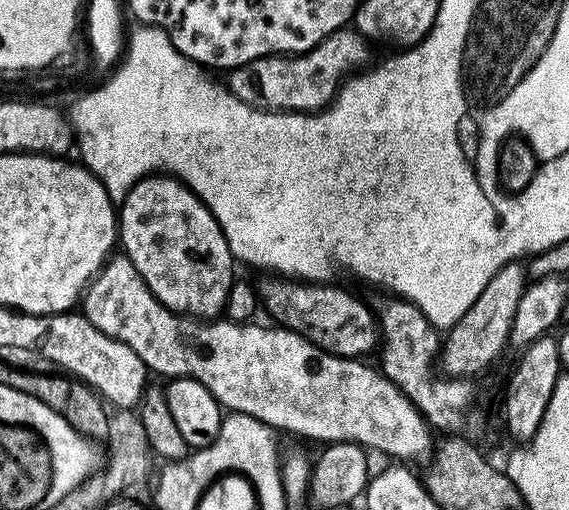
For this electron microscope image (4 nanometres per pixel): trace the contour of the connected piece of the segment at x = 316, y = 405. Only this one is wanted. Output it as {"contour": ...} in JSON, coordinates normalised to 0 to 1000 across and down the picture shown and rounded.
{"contour":[[[218,496],[195,498],[172,537],[158,549],[141,588],[141,610],[151,627],[169,637],[176,653],[223,673],[232,692],[239,692],[239,700],[246,700],[246,708],[253,708],[269,733],[272,727],[299,743],[351,747],[351,755],[359,755],[399,808],[453,820],[483,847],[511,845],[517,853],[554,861],[564,873],[627,869],[652,886],[673,884],[687,892],[692,904],[747,902],[757,890],[756,831],[743,822],[731,794],[721,790],[721,780],[670,725],[657,722],[656,727],[643,708],[629,700],[605,704],[599,696],[576,692],[527,653],[508,649],[494,637],[459,641],[452,629],[357,629],[311,618],[286,602],[285,592],[264,573],[253,543],[239,535],[239,520],[232,520]]]}

